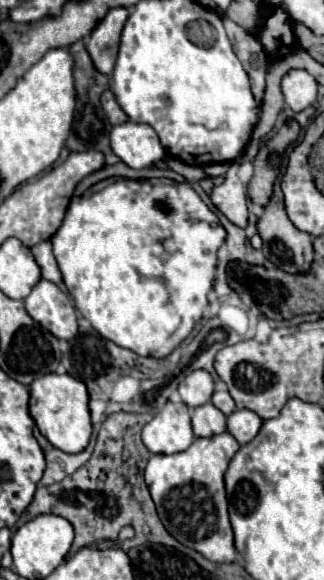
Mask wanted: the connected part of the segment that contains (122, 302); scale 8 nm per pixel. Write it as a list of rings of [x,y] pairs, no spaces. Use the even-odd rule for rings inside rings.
[[[111,177],[103,183],[103,191],[91,197],[71,199],[61,227],[51,237],[53,255],[75,307],[91,321],[101,337],[143,357],[167,357],[193,331],[203,315],[207,295],[213,289],[217,251],[227,233],[219,225],[217,215],[187,183],[151,185],[149,181],[121,177]],[[169,225],[173,225],[173,245],[169,245]]]

